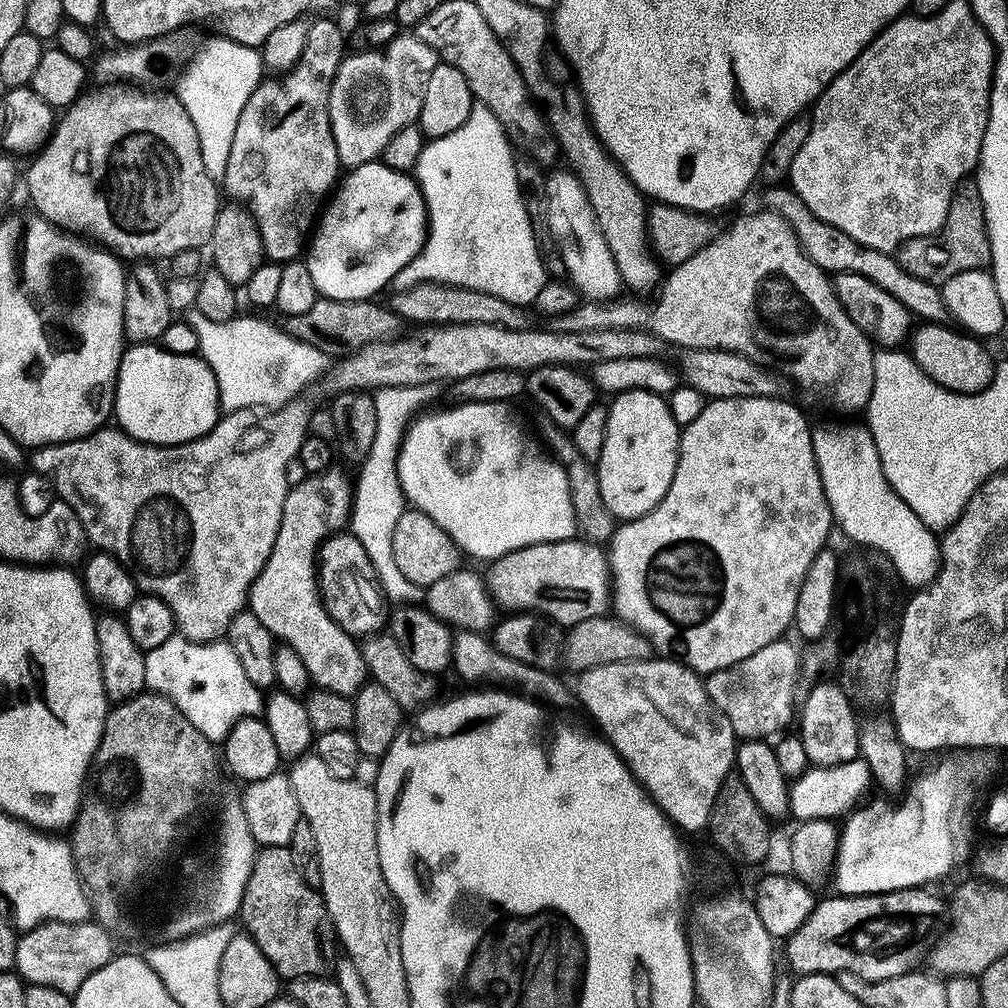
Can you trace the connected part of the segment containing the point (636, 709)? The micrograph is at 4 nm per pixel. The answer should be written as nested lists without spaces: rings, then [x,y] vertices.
[[[653,658],[650,660],[614,662],[610,666],[594,666],[590,670],[579,673],[577,680],[580,681],[577,684],[575,682],[574,691],[579,707],[584,707],[592,715],[592,720],[601,728],[597,729],[602,733],[604,739],[624,759],[624,763],[628,765],[630,771],[636,776],[636,781],[650,793],[658,807],[664,811],[664,815],[672,821],[677,829],[683,830],[685,833],[687,833],[686,831],[696,832],[699,828],[701,830],[707,829],[708,819],[712,817],[712,811],[714,810],[714,802],[718,798],[718,790],[722,786],[724,779],[733,771],[738,737],[736,731],[730,726],[730,722],[724,716],[718,715],[716,709],[712,707],[712,699],[706,694],[701,673],[694,671],[693,668],[687,668],[685,664],[681,664],[675,658]]]

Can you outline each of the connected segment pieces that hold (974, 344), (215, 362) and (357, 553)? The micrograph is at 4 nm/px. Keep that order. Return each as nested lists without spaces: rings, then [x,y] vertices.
[[[924,322],[911,333],[911,344],[910,355],[914,363],[946,390],[971,394],[981,392],[992,381],[994,359],[992,360],[991,354],[980,345],[983,343],[971,334],[965,334],[948,324]]]
[[[195,306],[184,314],[184,322],[198,334],[199,355],[208,363],[220,391],[220,406],[225,413],[243,408],[271,410],[297,399],[303,388],[325,371],[324,353],[306,342],[296,340],[283,327],[259,320],[256,316],[237,315],[226,322],[210,322]]]
[[[348,530],[328,537],[320,546],[316,562],[316,581],[320,583],[320,601],[346,634],[367,638],[385,631],[390,620],[390,603],[380,588],[375,567],[367,557],[362,542]]]

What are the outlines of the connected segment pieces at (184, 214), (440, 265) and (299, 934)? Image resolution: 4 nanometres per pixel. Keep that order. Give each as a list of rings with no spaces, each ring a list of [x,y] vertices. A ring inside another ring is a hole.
[[[104,86],[101,92],[85,91],[69,108],[63,109],[61,118],[55,125],[54,131],[48,137],[48,143],[31,157],[32,165],[28,173],[23,173],[22,188],[28,191],[32,199],[35,215],[45,216],[52,224],[69,232],[83,234],[87,239],[109,249],[120,259],[132,258],[134,262],[139,260],[164,260],[171,259],[171,256],[181,250],[203,249],[212,239],[214,222],[222,207],[221,189],[217,181],[206,174],[206,166],[202,162],[202,146],[198,142],[198,130],[194,130],[194,122],[190,122],[190,114],[186,114],[186,106],[171,91],[145,90],[140,86]]]
[[[479,102],[473,103],[472,113],[458,130],[454,130],[454,134],[437,136],[425,143],[416,162],[414,179],[428,207],[428,237],[420,253],[409,262],[408,273],[428,273],[434,282],[459,284],[462,288],[483,285],[486,294],[501,296],[511,304],[528,306],[535,301],[538,290],[542,290],[546,283],[546,275],[540,261],[542,252],[535,244],[524,197],[515,176],[517,157],[512,150],[513,145],[498,118]]]
[[[282,846],[261,847],[252,863],[252,873],[246,882],[238,913],[243,931],[257,944],[281,978],[293,976],[328,976],[338,963],[336,929],[324,905],[324,898],[302,878],[290,850]]]

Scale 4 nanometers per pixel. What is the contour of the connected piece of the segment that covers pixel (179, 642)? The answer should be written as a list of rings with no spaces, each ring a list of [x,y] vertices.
[[[175,635],[162,642],[158,650],[144,654],[146,662],[145,689],[164,696],[174,702],[177,710],[184,715],[204,737],[213,742],[223,742],[232,727],[247,716],[260,716],[264,711],[265,693],[242,670],[238,654],[221,638],[208,644],[199,644],[182,635]]]

